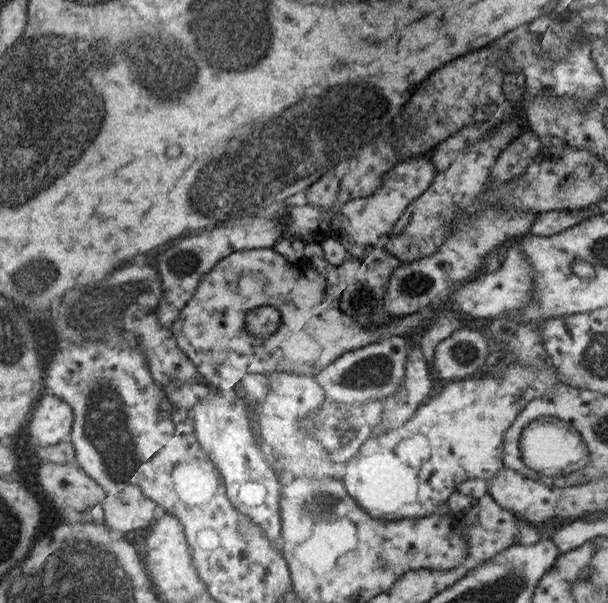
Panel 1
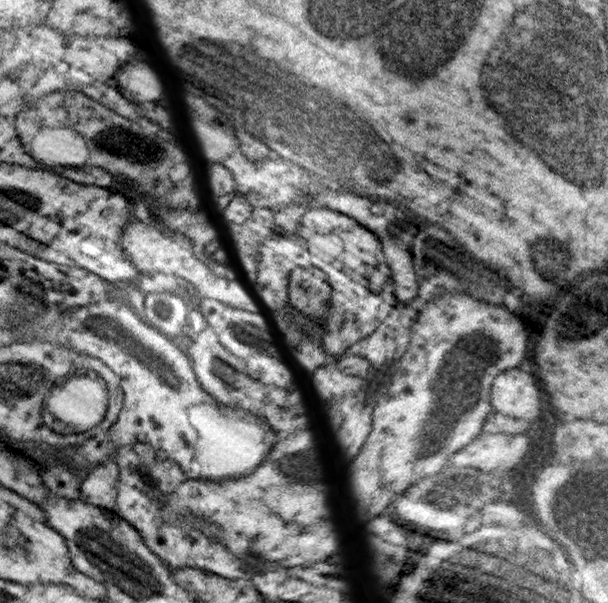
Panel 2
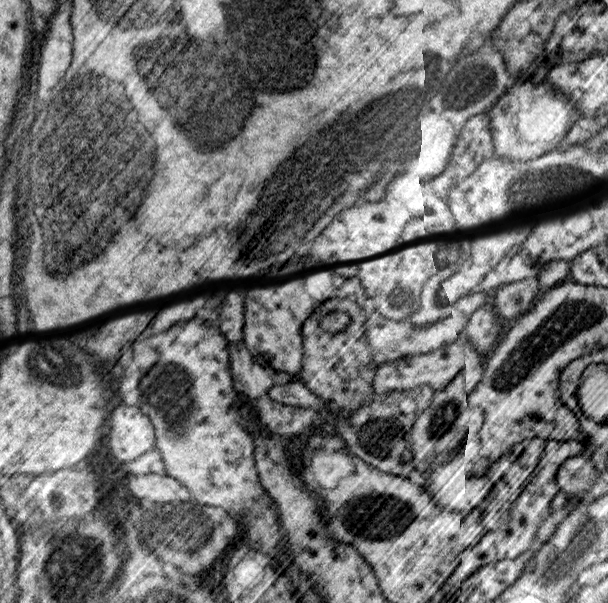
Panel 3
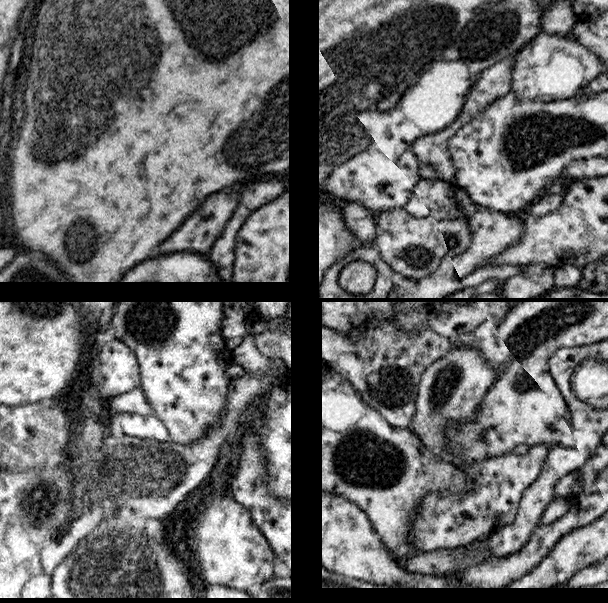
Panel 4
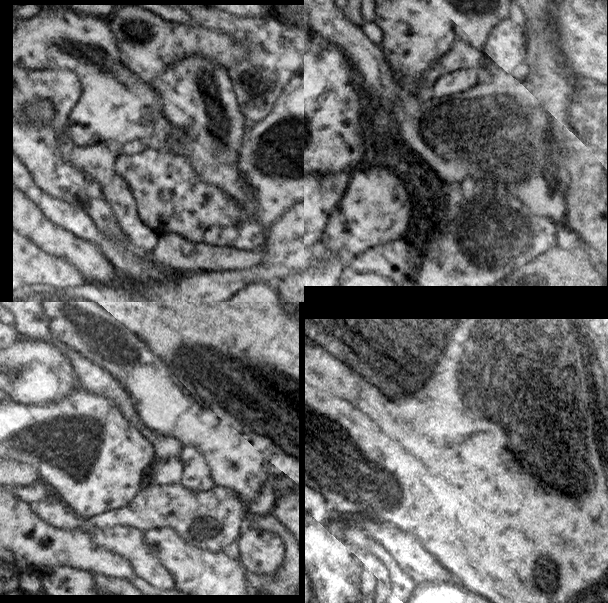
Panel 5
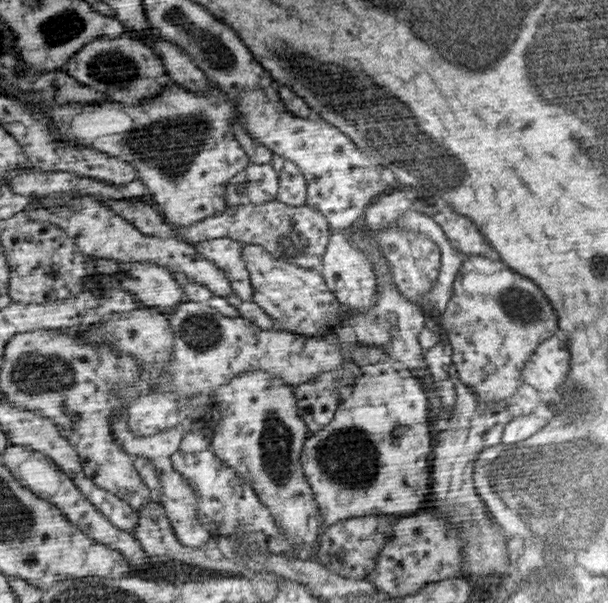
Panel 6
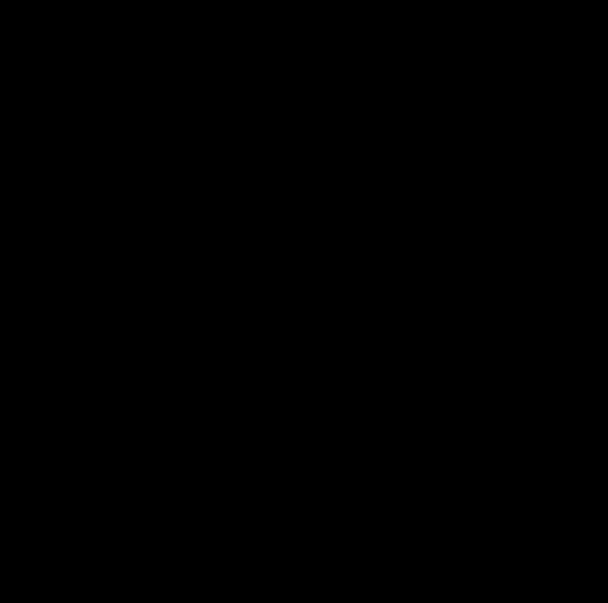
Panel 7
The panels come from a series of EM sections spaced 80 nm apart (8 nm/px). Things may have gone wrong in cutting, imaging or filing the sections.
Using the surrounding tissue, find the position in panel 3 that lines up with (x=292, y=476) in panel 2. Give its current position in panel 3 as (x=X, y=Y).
(x=403, y=524)

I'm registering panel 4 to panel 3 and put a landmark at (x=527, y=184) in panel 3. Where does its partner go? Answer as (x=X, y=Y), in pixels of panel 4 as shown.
(x=530, y=131)

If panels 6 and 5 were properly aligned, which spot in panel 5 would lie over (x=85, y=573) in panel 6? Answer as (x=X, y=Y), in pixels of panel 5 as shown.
(x=38, y=282)

